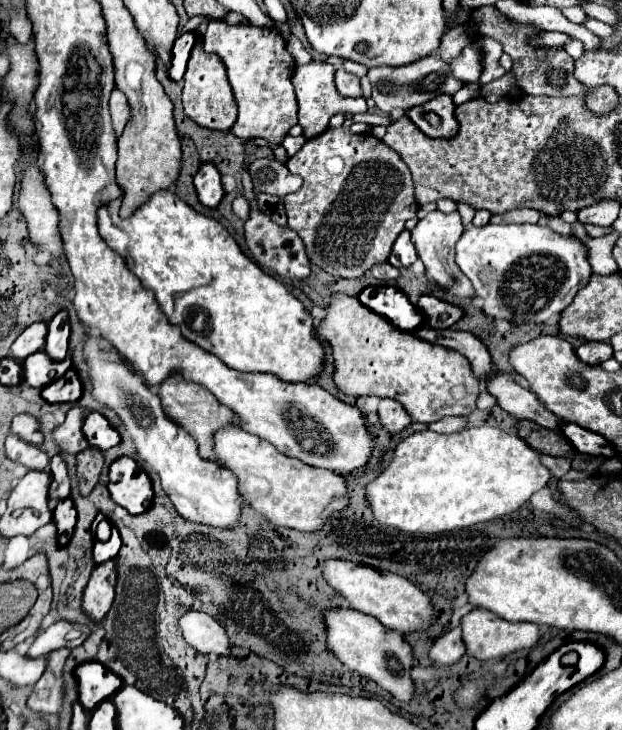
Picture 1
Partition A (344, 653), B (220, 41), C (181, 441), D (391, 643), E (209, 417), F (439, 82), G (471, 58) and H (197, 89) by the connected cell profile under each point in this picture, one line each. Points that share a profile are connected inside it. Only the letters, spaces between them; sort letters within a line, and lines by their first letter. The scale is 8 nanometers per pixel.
A D
B
C
E
F
G
H

